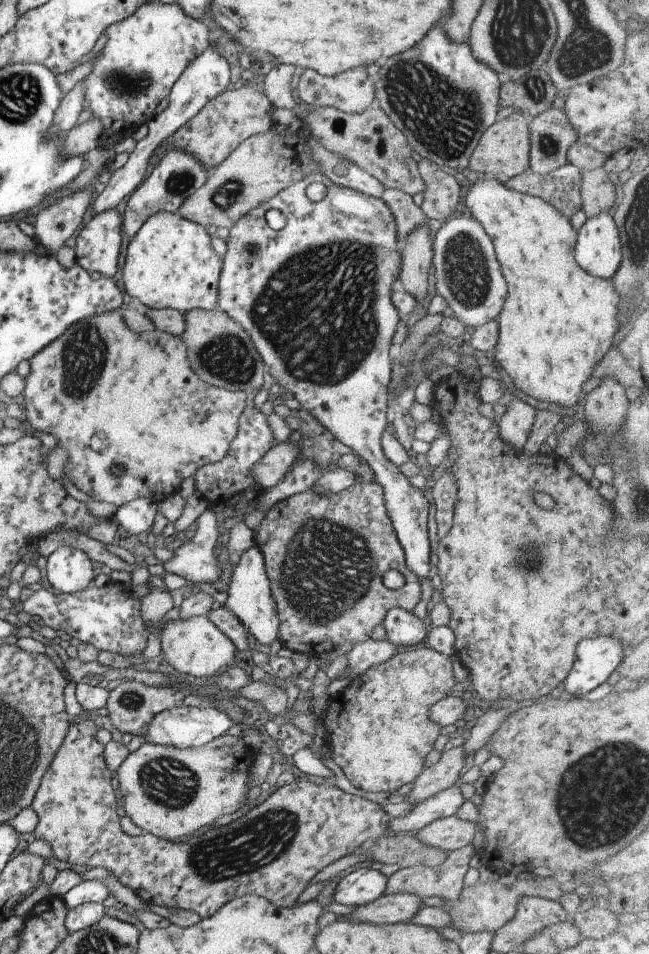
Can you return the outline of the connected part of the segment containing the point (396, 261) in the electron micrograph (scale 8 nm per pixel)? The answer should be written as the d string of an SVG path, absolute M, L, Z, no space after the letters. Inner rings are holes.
M315 173L303 177L295 184L289 185L281 192L278 192L271 200L261 203L258 207L252 208L248 213L239 217L233 226L228 229L226 238L226 252L223 257L223 264L220 266L218 278L218 293L216 306L225 314L229 315L243 330L249 335L254 344L256 353L261 362L265 365L266 371L275 380L278 386L283 386L285 390L293 394L295 400L299 402L301 409L309 412L323 428L332 434L344 446L348 446L353 453L360 458L364 458L368 467L372 470L373 480L381 485L384 496L384 507L387 516L390 518L392 529L396 534L397 540L404 552L404 561L407 568L416 576L423 578L427 576L429 570L429 542L427 541L427 500L423 496L421 489L413 487L397 467L389 462L381 452L379 444L380 434L389 427L389 420L385 419L385 411L390 404L388 400L387 384L390 380L391 368L391 338L396 326L400 324L403 317L398 314L396 308L391 304L390 296L395 288L398 276L397 268L400 267L401 250L397 248L396 224L393 215L387 205L379 198L375 198L355 189L340 187L333 184L323 174ZM312 182L321 182L325 186L325 196L317 202L311 201L305 195L305 188ZM274 208L283 214L285 224L279 230L273 230L265 221L265 212ZM251 244L251 250L245 250L245 246Z

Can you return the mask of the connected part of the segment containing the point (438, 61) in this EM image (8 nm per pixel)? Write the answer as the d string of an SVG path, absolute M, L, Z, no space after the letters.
M441 24L431 26L423 40L403 54L391 56L381 64L374 80L374 105L381 109L393 126L407 139L407 144L421 159L435 163L447 172L461 172L468 168L468 158L483 131L495 122L501 77L489 66L480 63L471 52L467 41L454 43Z

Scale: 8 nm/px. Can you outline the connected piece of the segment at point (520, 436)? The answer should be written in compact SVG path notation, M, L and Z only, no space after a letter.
M517 397L508 398L507 408L497 420L498 433L518 450L521 450L530 435L536 410L532 405Z

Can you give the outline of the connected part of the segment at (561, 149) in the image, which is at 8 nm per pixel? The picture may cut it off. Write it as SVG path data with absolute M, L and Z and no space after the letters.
M549 107L528 125L528 169L542 175L563 166L576 132L564 111Z

